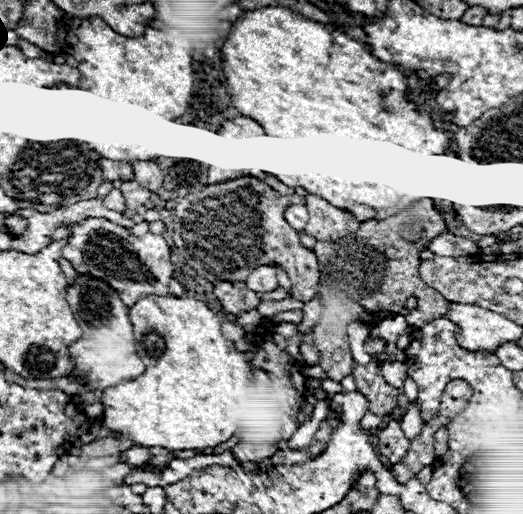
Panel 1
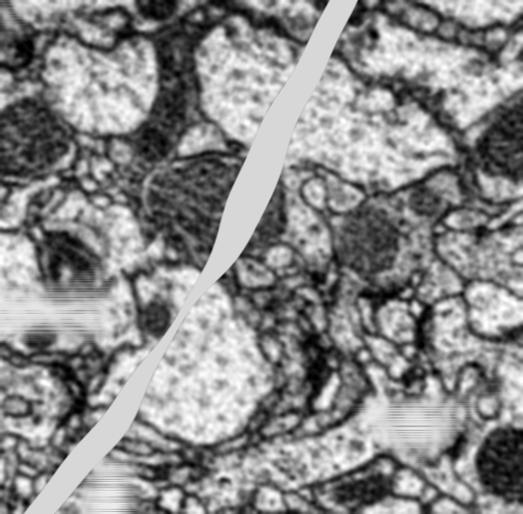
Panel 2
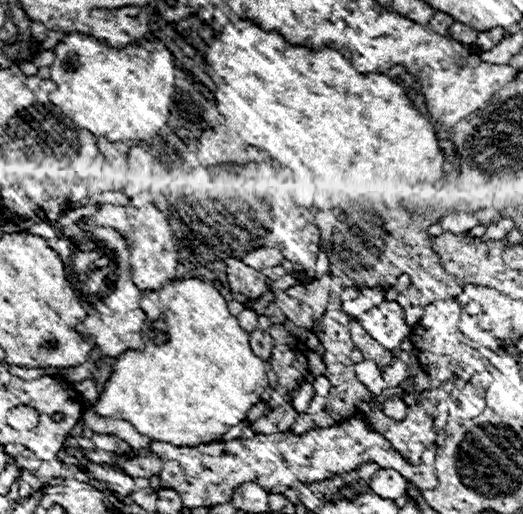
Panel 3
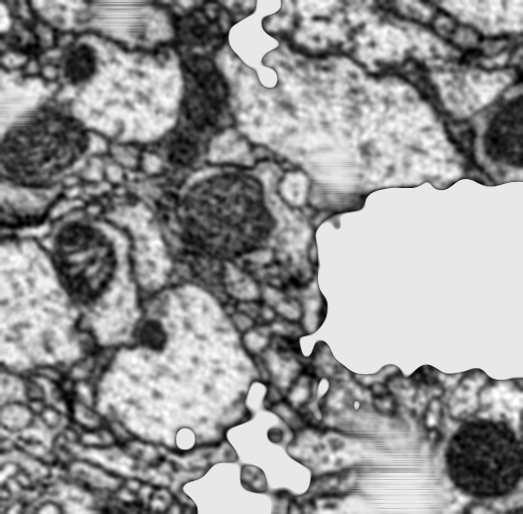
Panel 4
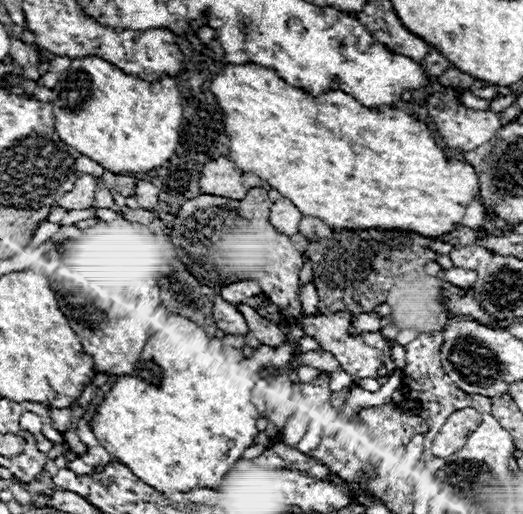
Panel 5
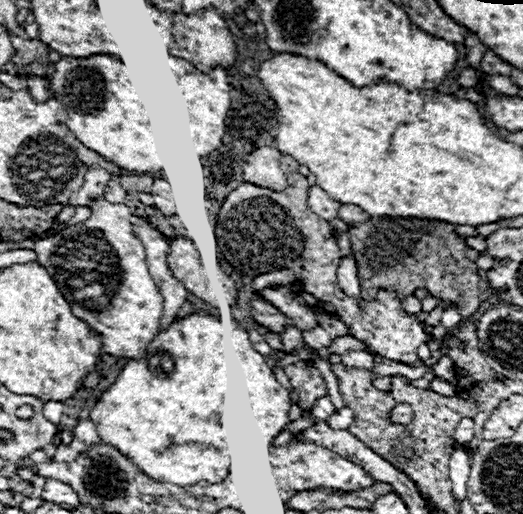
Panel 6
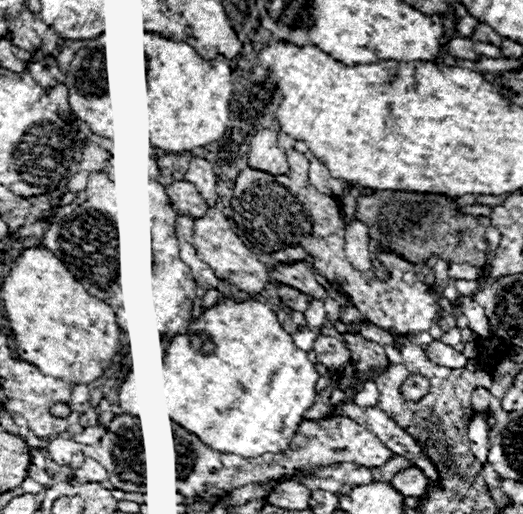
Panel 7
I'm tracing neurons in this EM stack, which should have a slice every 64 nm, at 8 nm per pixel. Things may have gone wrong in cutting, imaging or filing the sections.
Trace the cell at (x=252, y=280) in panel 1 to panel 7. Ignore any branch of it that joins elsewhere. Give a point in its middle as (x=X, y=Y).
(x=289, y=256)

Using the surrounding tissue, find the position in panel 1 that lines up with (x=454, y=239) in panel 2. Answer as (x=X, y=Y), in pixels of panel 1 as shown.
(x=445, y=267)

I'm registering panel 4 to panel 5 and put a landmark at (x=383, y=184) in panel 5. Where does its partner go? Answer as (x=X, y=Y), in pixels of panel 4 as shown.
(x=391, y=150)

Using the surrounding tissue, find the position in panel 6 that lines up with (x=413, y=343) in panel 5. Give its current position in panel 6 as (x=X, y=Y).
(x=452, y=329)

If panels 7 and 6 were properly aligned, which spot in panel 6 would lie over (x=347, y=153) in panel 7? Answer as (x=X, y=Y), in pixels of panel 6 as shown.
(x=348, y=178)

